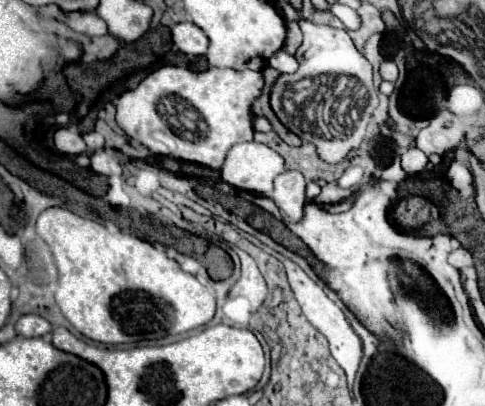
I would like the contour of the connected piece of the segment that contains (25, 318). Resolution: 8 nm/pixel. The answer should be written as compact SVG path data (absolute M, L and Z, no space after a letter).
M22 315L16 321L16 331L24 337L42 337L52 331L52 325L40 315Z

